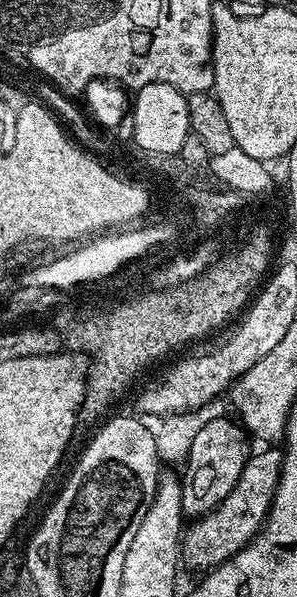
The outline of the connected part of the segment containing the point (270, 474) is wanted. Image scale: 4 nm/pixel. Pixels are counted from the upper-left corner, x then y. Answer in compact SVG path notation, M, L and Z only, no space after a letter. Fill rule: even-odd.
M261 448L247 460L243 472L239 472L239 480L235 480L235 488L227 492L227 496L211 512L201 518L194 518L184 527L181 536L180 561L194 566L200 572L208 572L223 564L231 556L239 553L250 540L261 530L269 509L273 506L275 488L281 475L280 449Z

